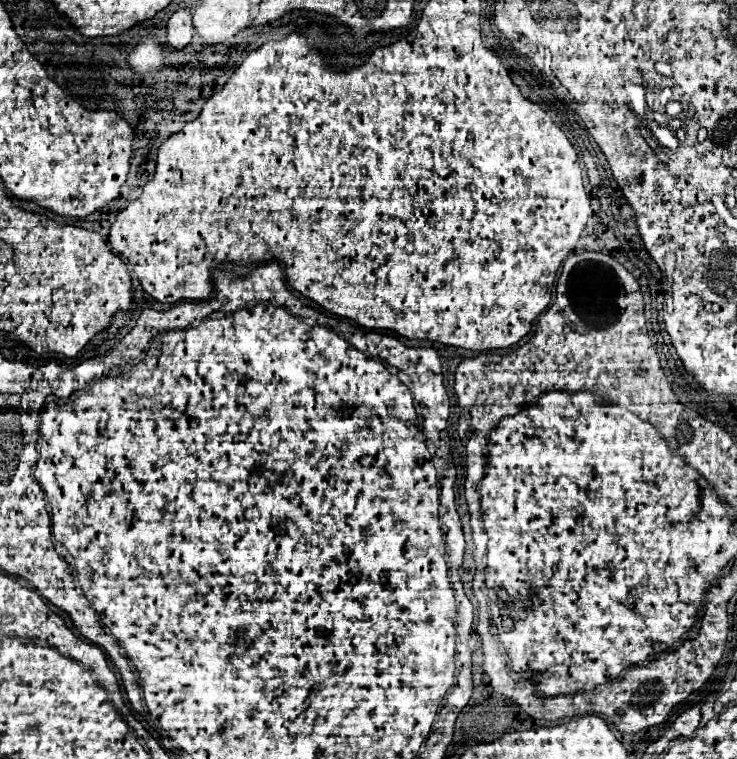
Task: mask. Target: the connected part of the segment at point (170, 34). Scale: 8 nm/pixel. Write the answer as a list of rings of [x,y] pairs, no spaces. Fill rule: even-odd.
[[[183,7],[179,11],[175,11],[171,15],[171,19],[167,21],[167,45],[175,47],[175,49],[183,49],[185,45],[191,43],[195,29],[191,23],[191,9]]]

